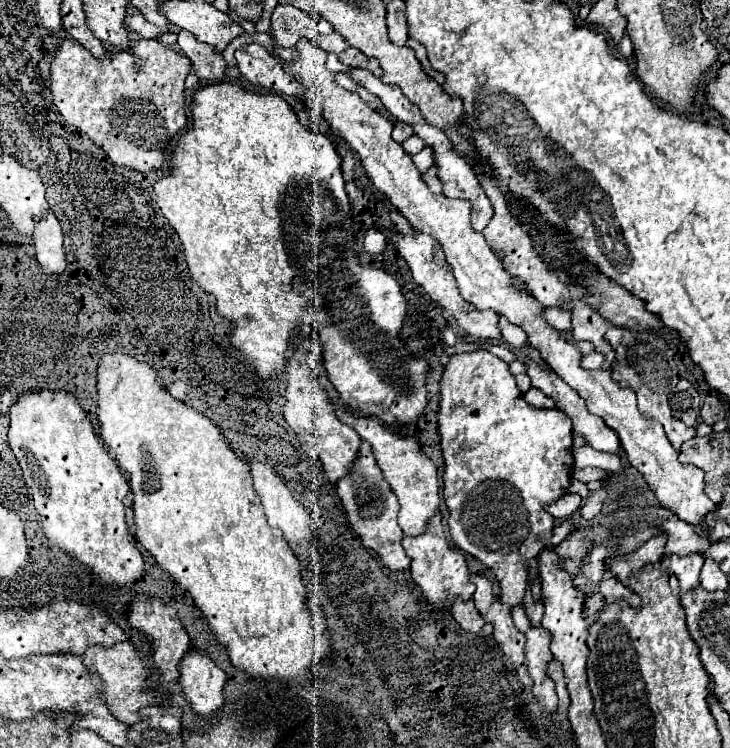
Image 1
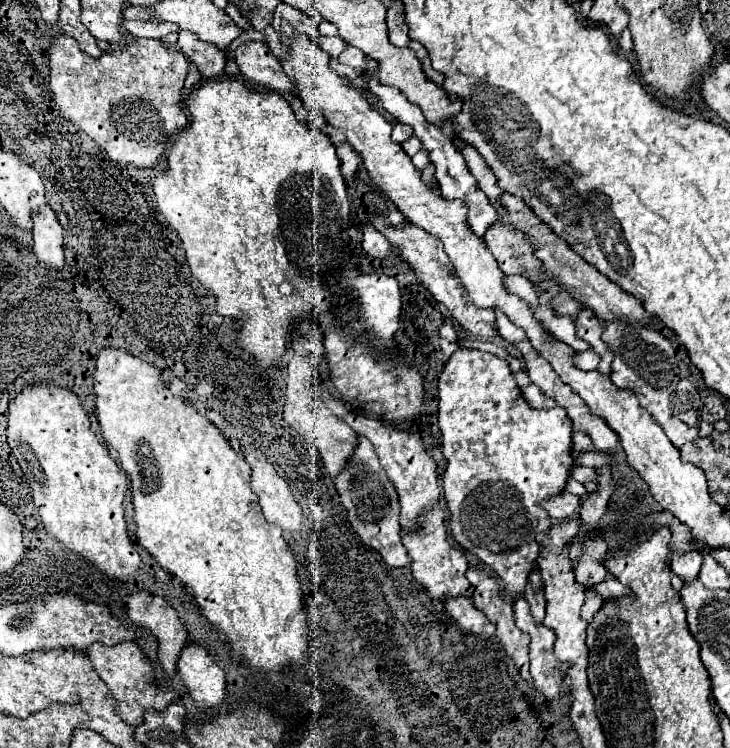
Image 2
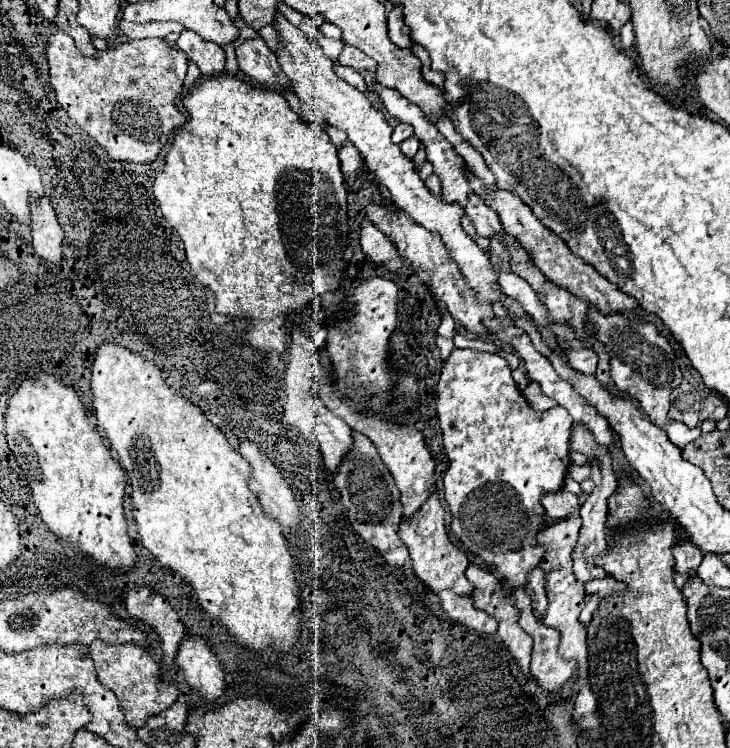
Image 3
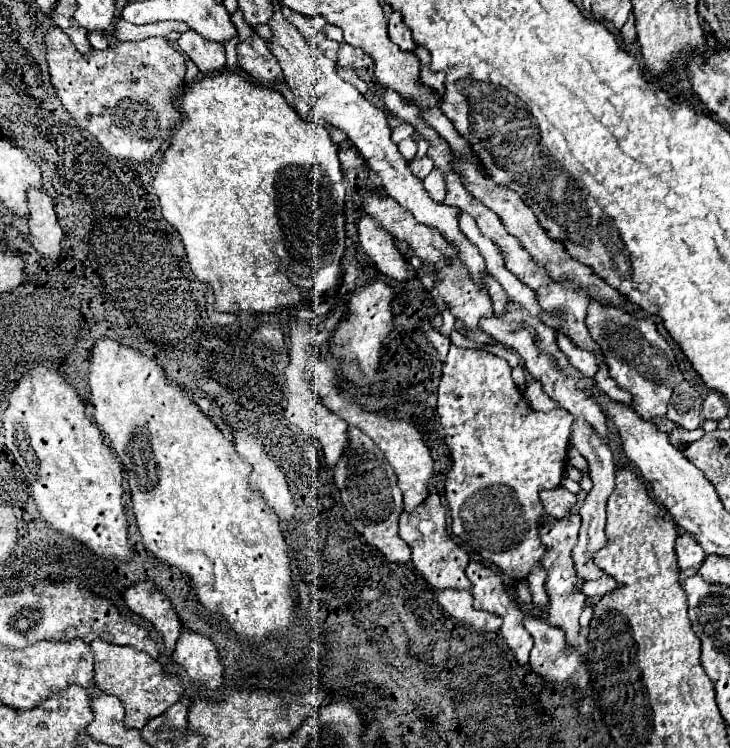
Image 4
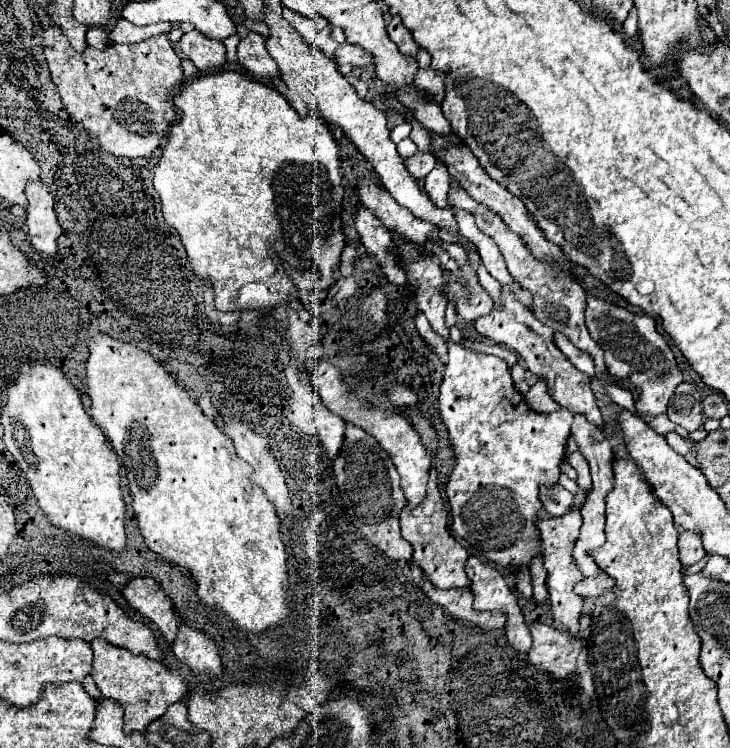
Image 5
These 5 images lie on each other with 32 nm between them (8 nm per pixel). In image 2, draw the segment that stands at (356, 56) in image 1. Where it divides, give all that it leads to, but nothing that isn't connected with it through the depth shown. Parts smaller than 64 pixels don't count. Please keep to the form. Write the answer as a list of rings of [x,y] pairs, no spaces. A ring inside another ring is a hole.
[[[346,46],[346,50],[338,56],[338,60],[340,60],[342,64],[352,66],[354,70],[366,70],[366,72],[372,72],[372,74],[378,72],[376,60],[364,56],[364,52],[360,52],[360,50],[354,48],[354,46]]]

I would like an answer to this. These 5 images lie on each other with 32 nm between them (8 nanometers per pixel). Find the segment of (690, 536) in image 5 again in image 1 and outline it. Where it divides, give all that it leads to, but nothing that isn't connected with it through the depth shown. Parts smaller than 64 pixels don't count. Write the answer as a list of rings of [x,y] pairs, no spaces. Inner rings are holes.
[[[688,554],[684,558],[670,556],[668,572],[672,572],[678,578],[680,584],[680,596],[684,592],[690,592],[692,588],[700,586],[700,570],[704,566],[704,558],[700,554]]]

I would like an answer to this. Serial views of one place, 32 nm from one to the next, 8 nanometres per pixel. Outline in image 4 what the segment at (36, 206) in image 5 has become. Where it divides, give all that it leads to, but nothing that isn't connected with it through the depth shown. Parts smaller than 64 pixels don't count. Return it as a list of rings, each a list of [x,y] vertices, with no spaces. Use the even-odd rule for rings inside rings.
[[[28,190],[30,240],[42,258],[60,260],[60,242],[64,232],[56,220],[52,198],[44,190]]]

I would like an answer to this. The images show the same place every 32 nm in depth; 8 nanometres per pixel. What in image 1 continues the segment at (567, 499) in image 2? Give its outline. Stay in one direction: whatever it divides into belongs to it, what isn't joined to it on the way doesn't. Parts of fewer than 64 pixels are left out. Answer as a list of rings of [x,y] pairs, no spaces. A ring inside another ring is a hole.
[[[566,492],[566,494],[560,496],[556,502],[548,504],[546,510],[548,510],[554,518],[568,518],[568,516],[572,516],[572,514],[580,508],[580,504],[582,504],[582,498],[580,498],[578,494]]]

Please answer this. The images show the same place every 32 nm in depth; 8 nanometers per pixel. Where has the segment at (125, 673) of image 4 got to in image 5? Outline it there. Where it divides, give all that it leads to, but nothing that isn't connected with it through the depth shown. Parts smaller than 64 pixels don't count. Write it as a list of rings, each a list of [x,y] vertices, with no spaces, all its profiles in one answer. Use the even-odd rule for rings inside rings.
[[[102,638],[92,642],[94,662],[92,662],[92,678],[100,692],[108,698],[114,698],[124,708],[124,732],[144,732],[144,728],[166,714],[168,706],[180,702],[186,694],[186,686],[182,674],[178,670],[168,670],[162,662],[150,660],[144,654],[134,654],[124,648],[112,646]]]

